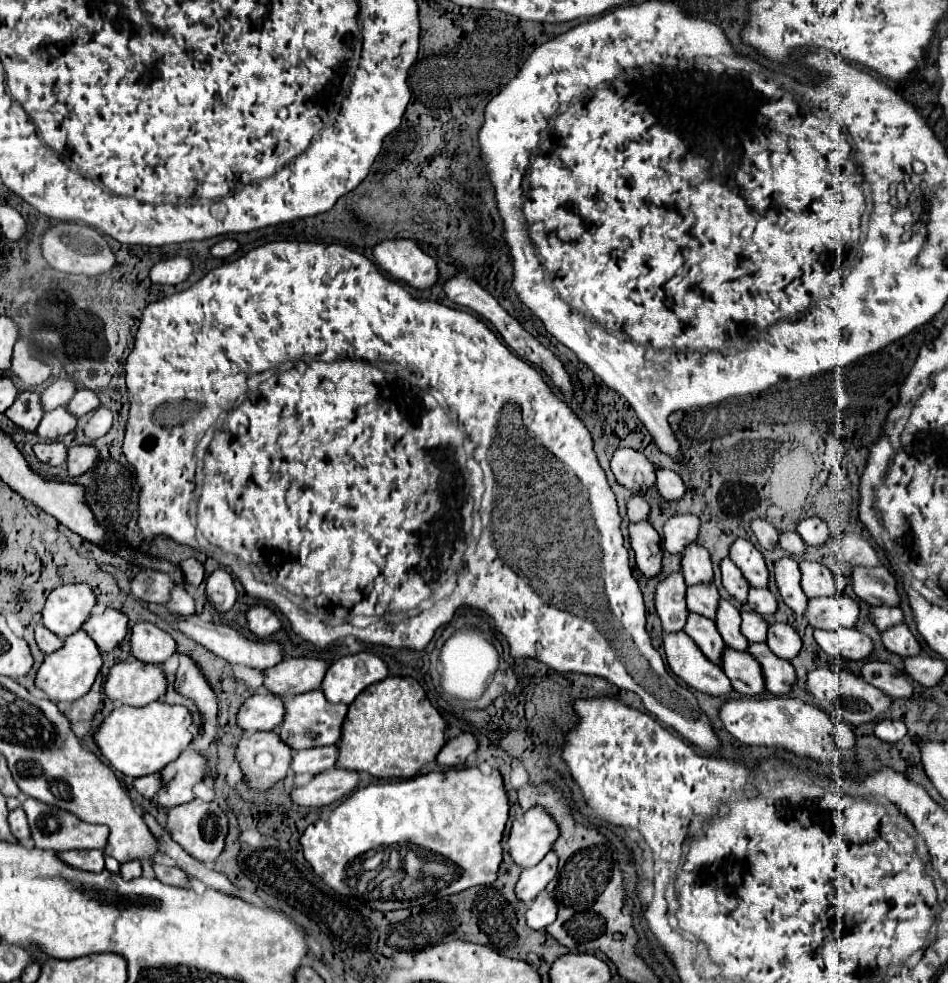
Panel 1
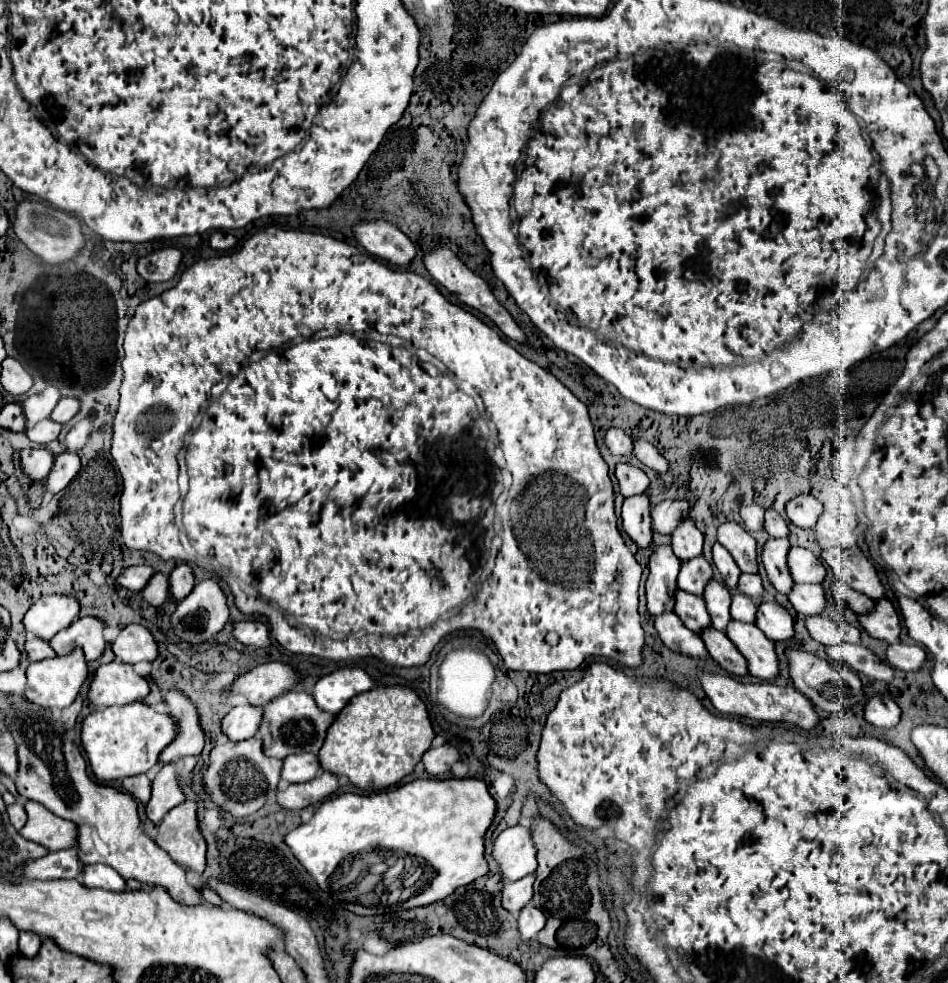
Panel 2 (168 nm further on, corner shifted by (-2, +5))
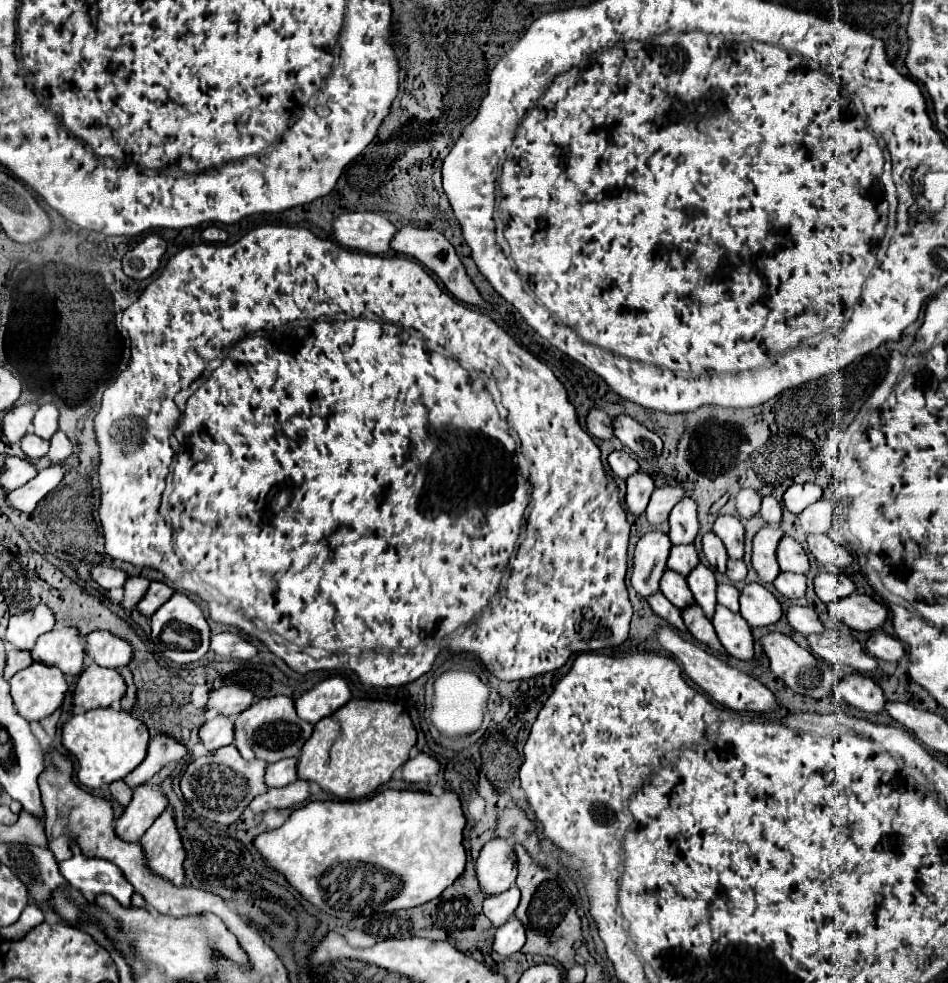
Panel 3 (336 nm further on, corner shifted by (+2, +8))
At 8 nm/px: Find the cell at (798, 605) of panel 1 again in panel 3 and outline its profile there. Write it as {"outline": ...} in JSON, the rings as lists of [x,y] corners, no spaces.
{"outline":[[[763,527],[753,537],[753,569],[757,571],[761,583],[773,583],[779,575],[779,565],[775,559],[775,549],[783,537],[779,527]]]}

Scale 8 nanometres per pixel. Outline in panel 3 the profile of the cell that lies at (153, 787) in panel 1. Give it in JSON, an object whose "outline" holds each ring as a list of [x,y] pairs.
{"outline":[[[123,781],[111,783],[111,785],[109,785],[109,791],[111,791],[111,797],[113,797],[117,803],[121,803],[123,807],[127,807],[129,801],[131,801],[131,797],[133,797],[133,789],[127,787]]]}

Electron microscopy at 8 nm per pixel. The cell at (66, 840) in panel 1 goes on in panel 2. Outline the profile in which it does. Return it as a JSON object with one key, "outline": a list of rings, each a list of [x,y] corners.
{"outline":[[[27,800],[27,824],[19,830],[19,834],[31,842],[41,844],[47,850],[65,850],[75,846],[75,838],[79,830],[75,830],[75,824],[71,820],[59,818],[51,814],[45,806],[39,806],[37,802]]]}

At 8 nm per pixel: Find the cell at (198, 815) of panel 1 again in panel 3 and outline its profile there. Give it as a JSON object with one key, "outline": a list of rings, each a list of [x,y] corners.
{"outline":[[[165,809],[155,823],[147,829],[147,833],[139,839],[143,847],[143,855],[147,859],[147,867],[151,873],[175,883],[183,885],[183,845],[179,831],[175,827],[173,809]]]}

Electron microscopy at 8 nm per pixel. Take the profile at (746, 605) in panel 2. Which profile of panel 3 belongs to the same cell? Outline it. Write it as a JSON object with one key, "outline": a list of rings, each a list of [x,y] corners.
{"outline":[[[731,583],[717,585],[717,603],[737,613],[739,611],[739,591]]]}

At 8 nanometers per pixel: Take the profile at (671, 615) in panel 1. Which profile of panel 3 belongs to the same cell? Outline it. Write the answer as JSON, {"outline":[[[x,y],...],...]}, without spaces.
{"outline":[[[663,531],[645,533],[637,545],[633,555],[633,571],[631,571],[631,585],[643,597],[649,597],[659,591],[659,579],[667,569],[671,541],[669,535]]]}

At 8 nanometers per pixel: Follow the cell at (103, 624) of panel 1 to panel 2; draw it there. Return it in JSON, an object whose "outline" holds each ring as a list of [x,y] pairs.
{"outline":[[[85,616],[85,618],[77,618],[69,628],[55,634],[49,642],[55,654],[69,654],[75,646],[81,646],[85,652],[85,658],[91,662],[91,660],[97,660],[105,650],[105,644],[107,644],[103,636],[105,628],[107,628],[105,622]]]}

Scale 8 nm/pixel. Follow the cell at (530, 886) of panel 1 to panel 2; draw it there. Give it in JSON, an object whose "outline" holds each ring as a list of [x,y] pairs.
{"outline":[[[529,874],[519,882],[505,882],[503,906],[509,912],[519,912],[533,898],[533,882],[535,882],[535,874]]]}

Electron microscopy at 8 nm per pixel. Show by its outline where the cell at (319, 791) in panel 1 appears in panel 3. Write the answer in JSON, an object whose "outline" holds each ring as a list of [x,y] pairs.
{"outline":[[[295,781],[281,789],[269,789],[267,793],[255,797],[249,803],[249,809],[255,813],[265,813],[269,809],[291,809],[295,805],[301,805],[309,797],[309,783],[307,781]]]}

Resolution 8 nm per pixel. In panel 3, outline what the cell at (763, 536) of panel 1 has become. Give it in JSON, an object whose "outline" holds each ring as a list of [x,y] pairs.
{"outline":[[[741,489],[735,497],[735,507],[739,517],[753,517],[757,515],[759,507],[761,507],[761,497],[757,495],[755,489]]]}

